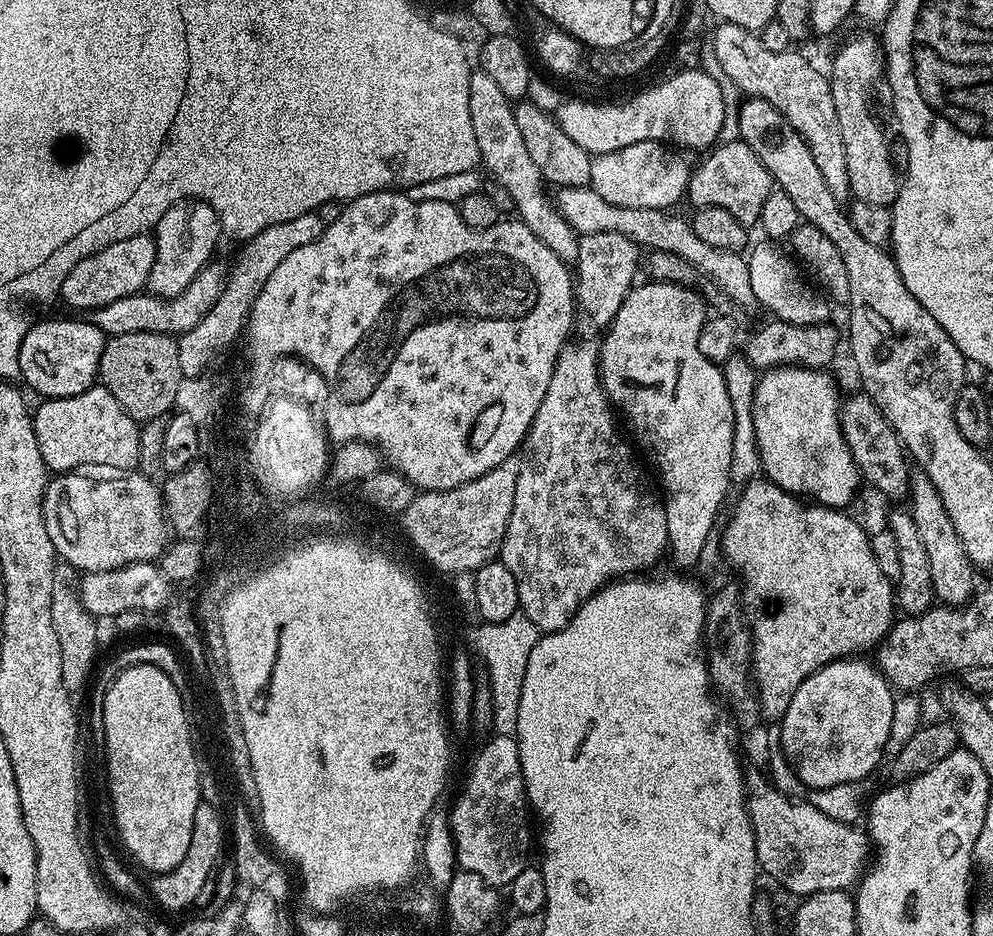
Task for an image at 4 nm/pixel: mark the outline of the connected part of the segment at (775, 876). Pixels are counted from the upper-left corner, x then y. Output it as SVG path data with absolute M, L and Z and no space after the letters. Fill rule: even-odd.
M747 769L744 772L744 790L748 802L748 817L754 830L756 863L759 871L764 872L776 884L781 884L796 898L813 896L819 892L851 889L859 881L870 860L870 841L867 831L851 824L843 824L825 814L819 806L793 798L787 792L780 792L767 775L758 769Z

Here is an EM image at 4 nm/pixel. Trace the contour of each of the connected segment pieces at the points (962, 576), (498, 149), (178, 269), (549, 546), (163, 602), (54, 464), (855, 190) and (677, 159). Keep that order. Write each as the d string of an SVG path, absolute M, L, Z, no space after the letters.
M916 470L910 476L910 495L906 500L918 526L918 535L930 557L930 582L934 582L936 600L944 606L963 606L972 599L977 591L977 569L966 554L966 546L962 546L962 538L958 538L958 530L954 530L954 522L950 522L950 514L946 514L946 506L942 506L942 494L934 490L934 482L923 470Z
M473 70L470 74L470 126L474 126L474 138L478 141L480 151L480 164L488 167L487 175L496 179L510 192L515 204L515 215L535 234L558 258L565 262L575 261L578 254L578 233L572 229L570 222L562 218L562 214L557 210L555 203L544 193L546 181L541 178L538 166L534 166L534 161L530 159L530 154L526 151L526 144L522 142L522 134L518 131L518 124L514 122L514 104L506 94L498 87L494 78L486 74L483 70Z
M183 200L162 218L154 229L156 241L156 257L154 266L150 266L147 291L154 296L160 296L164 300L174 298L194 282L194 278L213 259L216 252L216 243L222 237L222 229L218 214L204 200Z
M591 339L581 340L581 344L575 344L575 342L565 344L564 349L560 351L560 357L556 360L554 372L550 378L550 386L546 386L546 394L538 406L538 414L534 414L532 425L528 427L528 434L524 437L522 451L518 456L520 469L518 484L514 486L514 510L510 510L510 522L506 526L506 534L500 544L498 557L500 563L505 564L510 570L510 574L514 574L514 582L518 582L519 611L523 612L526 618L530 618L530 622L534 622L534 626L544 634L562 630L562 626L569 624L579 608L605 584L613 583L617 578L632 578L637 574L647 573L644 571L654 567L659 562L660 555L663 552L665 555L669 551L668 523L663 499L652 493L652 488L648 485L639 462L632 457L633 445L631 443L628 445L616 429L617 417L614 415L612 405L608 403L604 387L600 385L599 347L595 343L591 344Z
M138 562L114 570L102 570L81 575L78 580L78 591L82 606L91 616L115 618L118 614L127 611L136 611L139 614L156 611L159 613L167 608L173 599L174 585L171 580L166 578L166 574L162 574L157 563Z
M93 386L88 388L82 394L74 394L66 398L44 398L39 401L41 404L35 405L32 412L32 421L34 422L34 434L38 438L38 450L42 450L42 462L46 462L49 473L63 474L73 470L83 469L83 464L97 464L98 467L104 468L100 470L132 470L136 468L138 462L138 438L140 437L140 424L130 418L130 414L126 414L126 410L122 410L122 406L118 406L118 398L114 398L114 394L110 394L110 390L106 390L102 386Z
M856 34L852 36L836 52L832 60L832 72L830 71L830 83L834 94L834 110L838 110L838 126L842 126L842 143L846 149L846 170L850 174L850 186L852 196L862 202L870 202L874 206L890 206L900 193L901 177L896 176L896 168L892 165L892 148L888 145L888 136L872 109L872 87L876 79L885 75L884 54L882 44L872 34Z
M643 140L622 146L622 150L610 150L610 154L592 157L590 186L614 206L671 209L671 204L683 201L688 191L690 164L679 155L683 156L658 140Z

